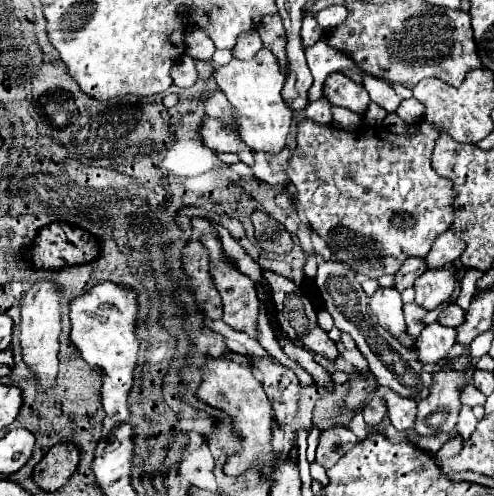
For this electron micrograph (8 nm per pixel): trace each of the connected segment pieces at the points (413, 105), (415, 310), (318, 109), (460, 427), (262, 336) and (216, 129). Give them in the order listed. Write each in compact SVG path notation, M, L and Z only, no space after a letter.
M414 97L403 100L396 110L396 114L406 123L418 123L423 115L423 105Z
M409 303L409 305L403 305L403 313L405 313L405 323L407 323L407 333L417 339L417 335L425 327L423 317L427 315L427 311L417 303Z
M325 97L317 101L309 101L309 105L305 107L305 115L321 125L329 125L331 123L331 103Z
M463 405L461 413L459 413L459 421L457 421L457 431L461 433L463 439L469 439L469 435L475 431L475 425L477 425L477 419L475 419L473 411L467 405Z
M261 301L261 313L257 315L257 339L259 339L261 347L263 347L269 355L273 355L275 359L279 359L283 365L289 365L291 369L297 369L295 361L291 361L291 359L281 351L279 343L275 341L275 333L273 333L273 329L271 329L269 317L267 317L267 305L265 305L263 301Z
M205 117L205 123L201 127L201 137L203 143L213 149L213 151L227 151L227 153L237 153L241 157L243 163L247 165L254 164L255 152L249 151L249 147L245 147L245 143L237 141L233 133L229 133L225 127L221 127L221 123L217 119Z

